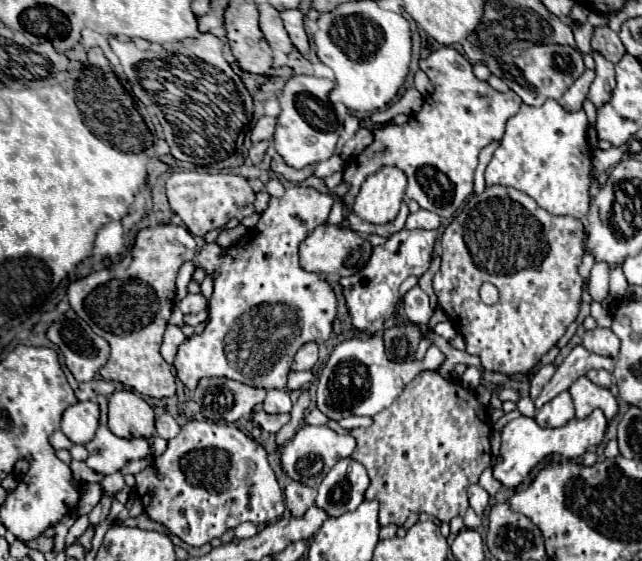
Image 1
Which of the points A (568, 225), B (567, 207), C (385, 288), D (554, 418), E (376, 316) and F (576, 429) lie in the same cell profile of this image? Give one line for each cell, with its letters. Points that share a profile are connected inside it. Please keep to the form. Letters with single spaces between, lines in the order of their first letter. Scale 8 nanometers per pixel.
A
B
C E
D
F

